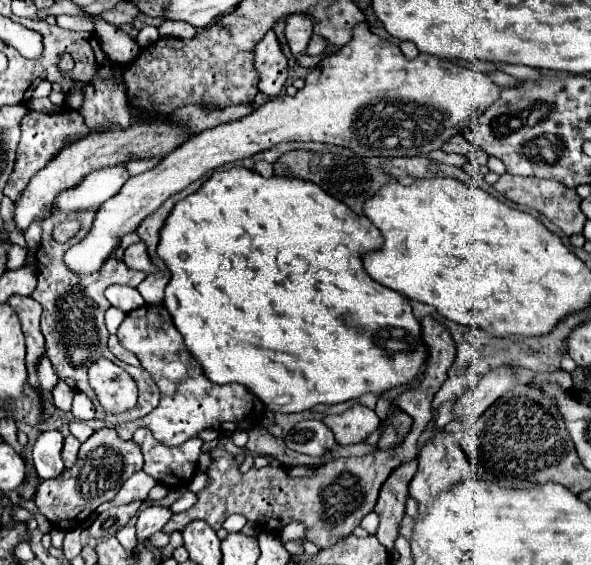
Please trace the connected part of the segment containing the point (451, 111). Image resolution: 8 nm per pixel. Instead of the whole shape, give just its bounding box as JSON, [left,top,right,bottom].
[66,23,500,275]

